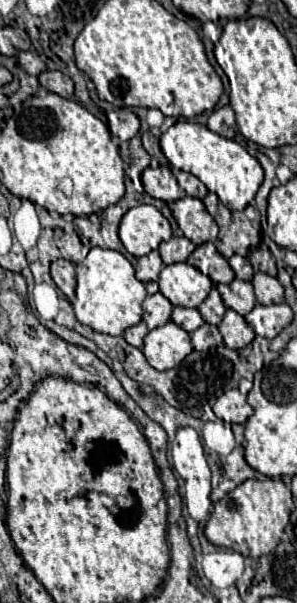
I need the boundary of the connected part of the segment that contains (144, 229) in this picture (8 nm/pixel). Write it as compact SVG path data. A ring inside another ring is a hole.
M139 205L123 215L119 237L127 253L143 257L155 251L161 241L171 239L171 225L153 205Z

